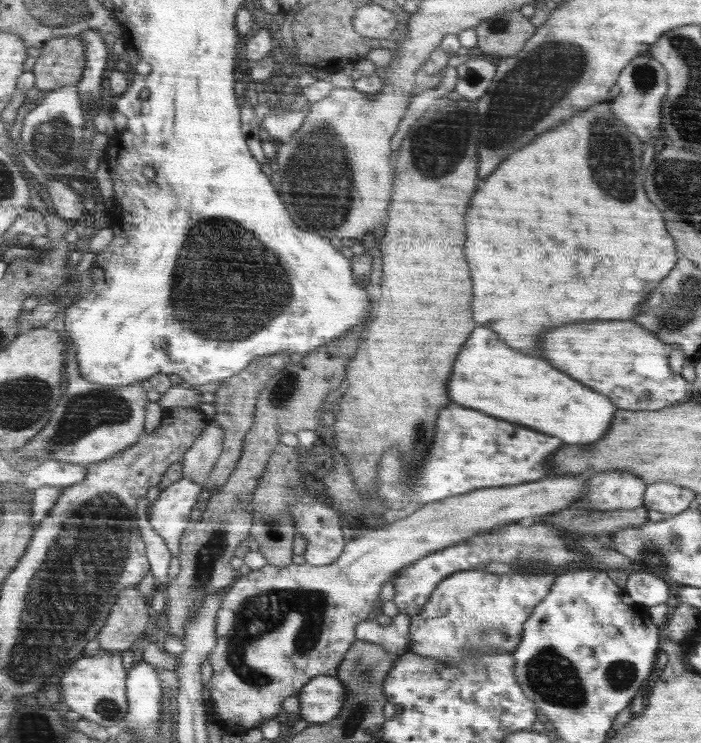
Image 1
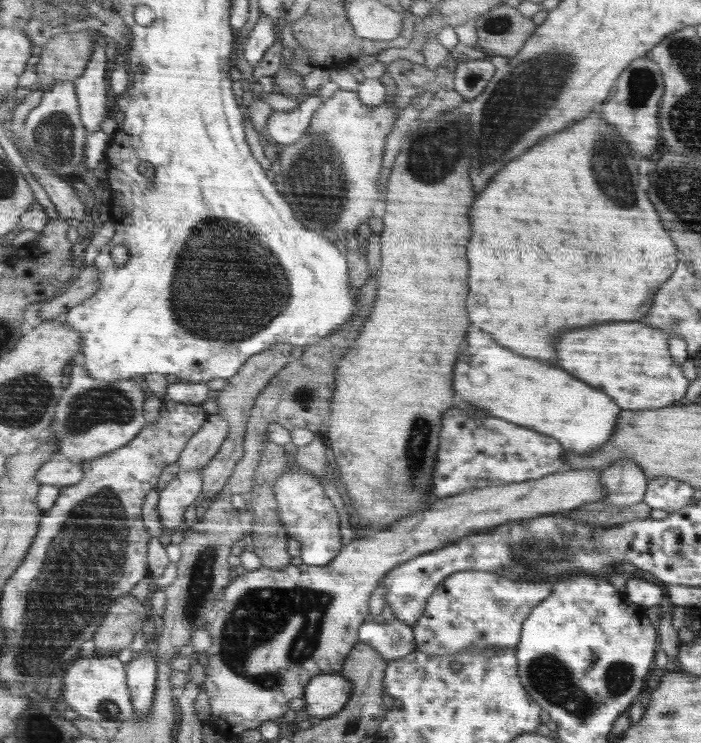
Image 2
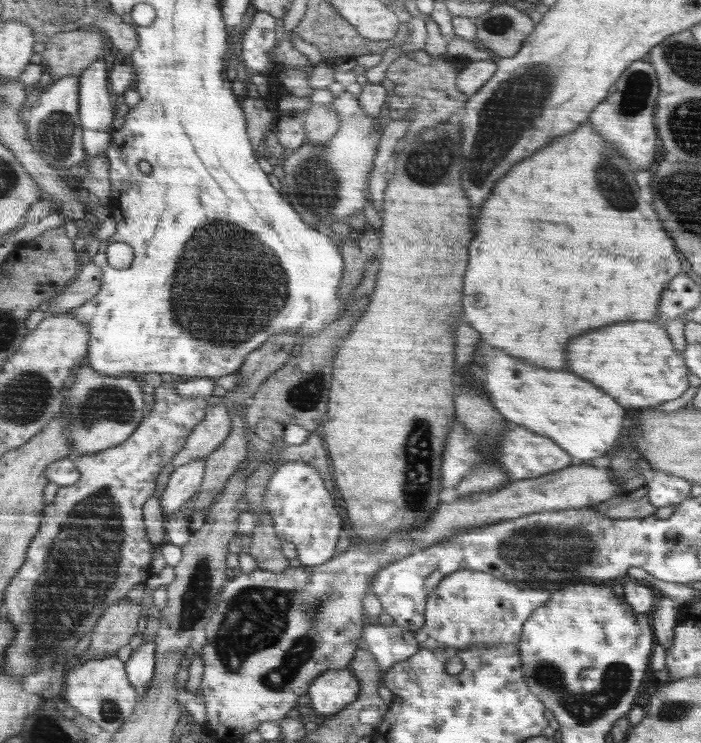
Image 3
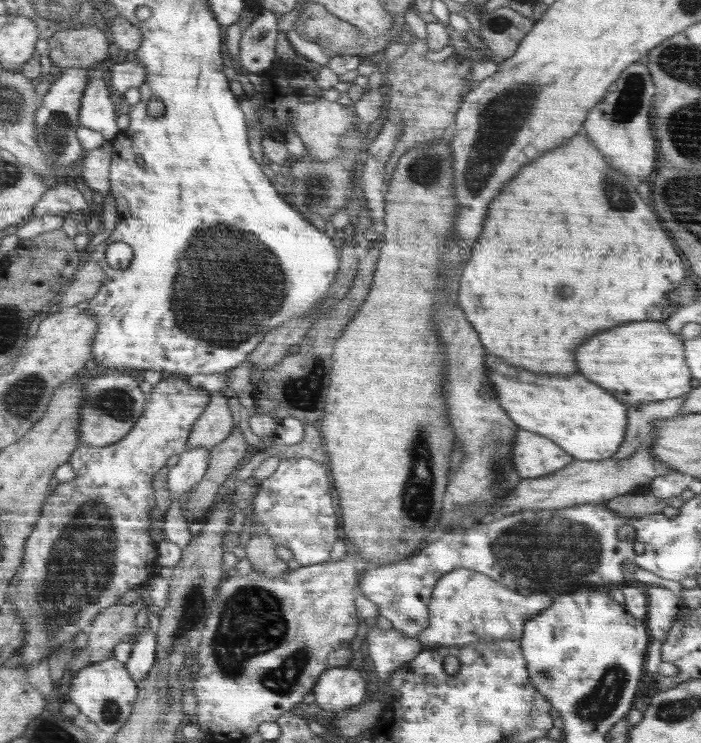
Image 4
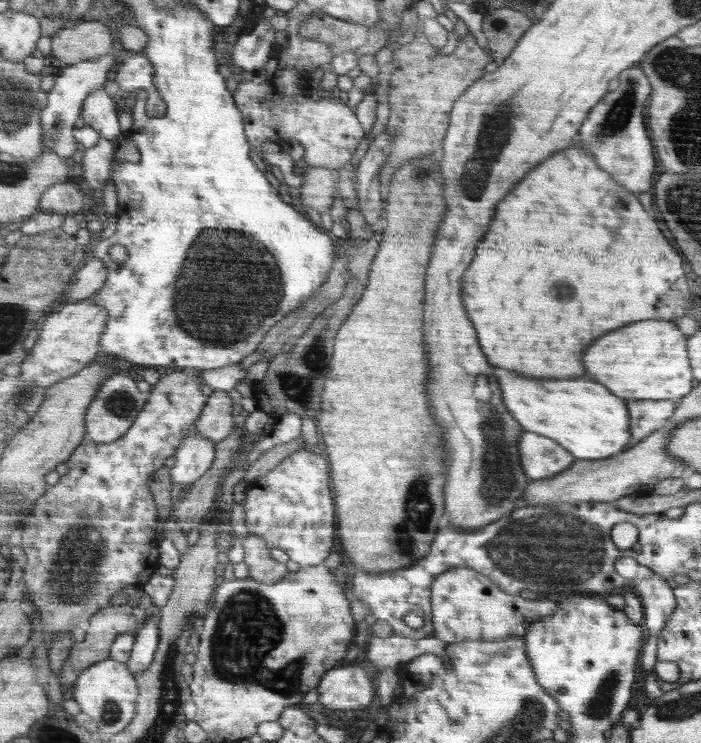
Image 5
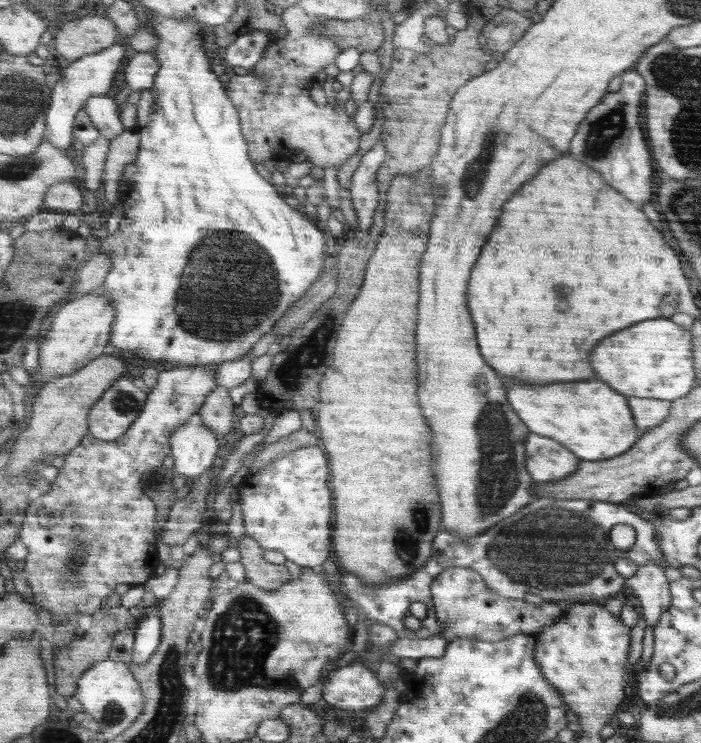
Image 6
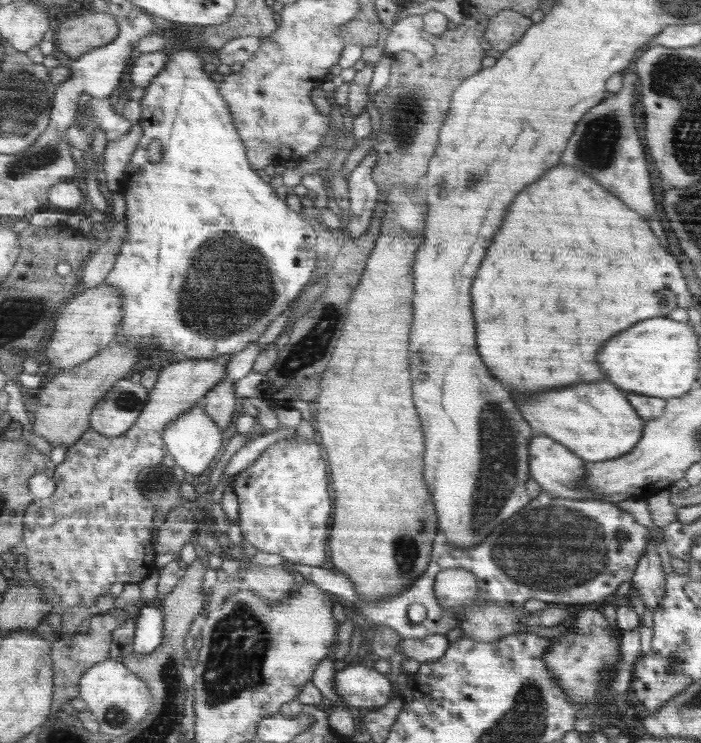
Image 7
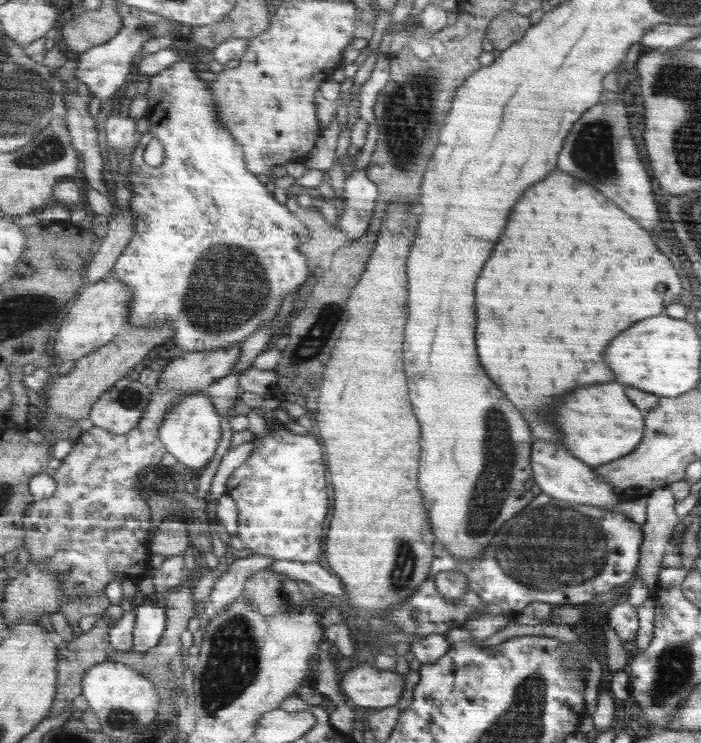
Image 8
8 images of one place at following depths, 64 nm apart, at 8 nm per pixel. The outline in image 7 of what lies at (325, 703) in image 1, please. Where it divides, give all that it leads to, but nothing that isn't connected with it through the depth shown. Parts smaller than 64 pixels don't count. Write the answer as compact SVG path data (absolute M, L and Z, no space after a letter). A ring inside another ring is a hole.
M348 664L335 674L335 693L339 696L340 705L345 707L369 708L374 710L384 706L389 698L397 691L395 678L391 674L382 675L366 664Z

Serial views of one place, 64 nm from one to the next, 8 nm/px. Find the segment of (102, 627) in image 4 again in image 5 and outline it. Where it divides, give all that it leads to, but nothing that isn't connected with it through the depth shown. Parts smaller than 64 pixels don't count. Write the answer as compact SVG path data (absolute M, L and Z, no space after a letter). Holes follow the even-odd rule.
M130 605L113 606L100 611L93 617L87 639L84 642L76 643L70 650L68 660L64 661L62 675L60 676L62 689L74 692L75 684L86 668L110 659L112 646L114 646L116 638L120 638L120 634L136 634L140 630L139 621L136 614L134 614L134 610L134 606Z

